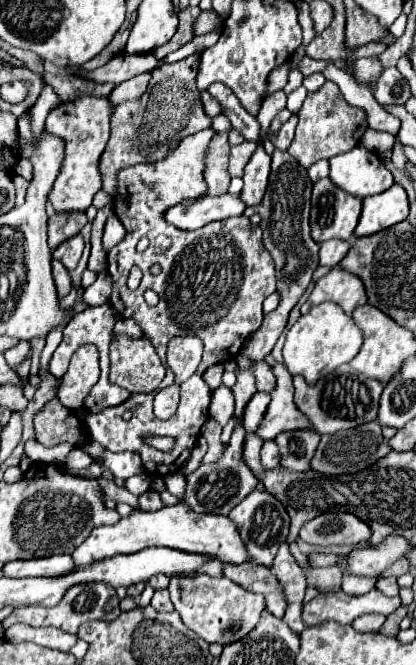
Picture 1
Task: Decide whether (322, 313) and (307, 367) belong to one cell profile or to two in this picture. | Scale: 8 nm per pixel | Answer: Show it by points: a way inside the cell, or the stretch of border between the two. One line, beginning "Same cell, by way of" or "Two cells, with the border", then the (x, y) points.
Same cell, by way of (309, 340)

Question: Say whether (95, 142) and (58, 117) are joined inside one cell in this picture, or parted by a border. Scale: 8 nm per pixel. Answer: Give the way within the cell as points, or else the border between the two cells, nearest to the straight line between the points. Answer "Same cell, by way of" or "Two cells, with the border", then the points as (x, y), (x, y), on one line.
Same cell, by way of (97, 140)

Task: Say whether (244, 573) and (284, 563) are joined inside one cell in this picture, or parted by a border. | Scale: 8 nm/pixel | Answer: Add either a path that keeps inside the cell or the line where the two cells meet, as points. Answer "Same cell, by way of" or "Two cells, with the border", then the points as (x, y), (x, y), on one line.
Two cells, with the border (271, 569), (273, 574), (279, 579), (285, 591), (286, 599), (288, 599), (288, 608), (283, 619)

